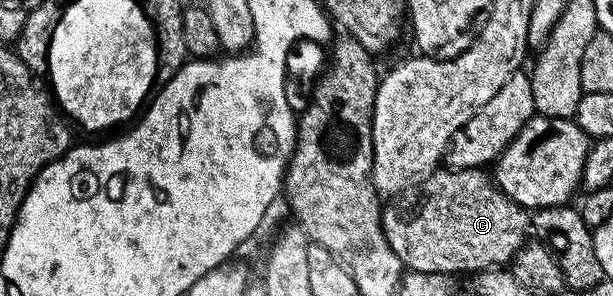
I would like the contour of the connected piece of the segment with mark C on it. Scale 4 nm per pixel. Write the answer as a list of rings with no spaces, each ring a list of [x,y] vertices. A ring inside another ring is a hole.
[[[484,168],[440,171],[433,171],[423,181],[424,193],[417,198],[413,208],[396,208],[393,212],[383,213],[384,233],[390,242],[390,250],[398,254],[405,269],[414,272],[475,273],[477,270],[511,265],[515,261],[516,252],[530,236],[530,216],[526,209],[510,199],[489,173],[487,176]]]

